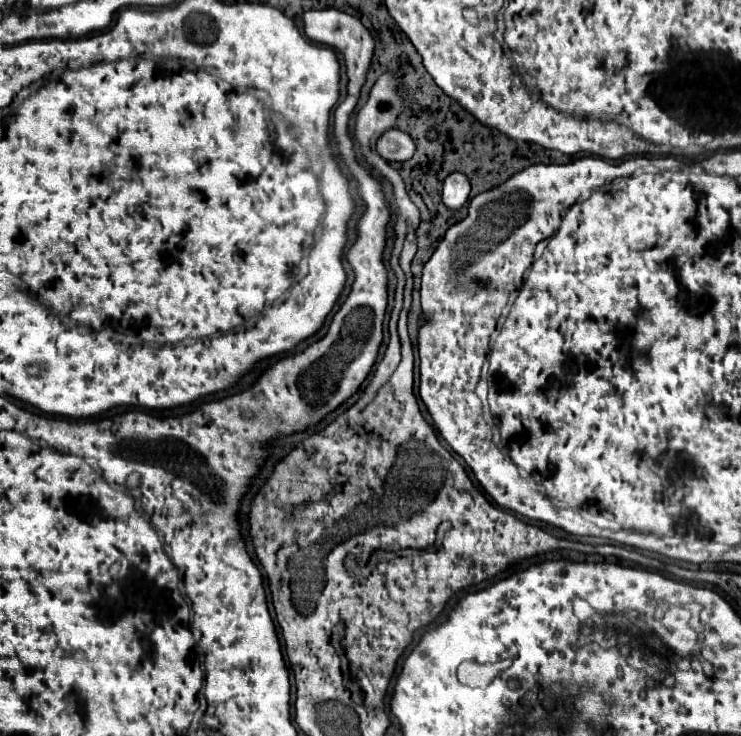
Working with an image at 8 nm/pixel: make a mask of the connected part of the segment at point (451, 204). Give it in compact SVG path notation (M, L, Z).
M455 171L455 173L447 175L447 179L443 183L443 203L449 209L459 209L467 201L469 191L471 191L469 179L463 173Z

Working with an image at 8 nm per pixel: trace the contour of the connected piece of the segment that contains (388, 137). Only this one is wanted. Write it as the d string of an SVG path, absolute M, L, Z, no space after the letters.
M391 129L379 137L377 151L387 161L407 161L411 155L415 155L415 143L407 133Z

